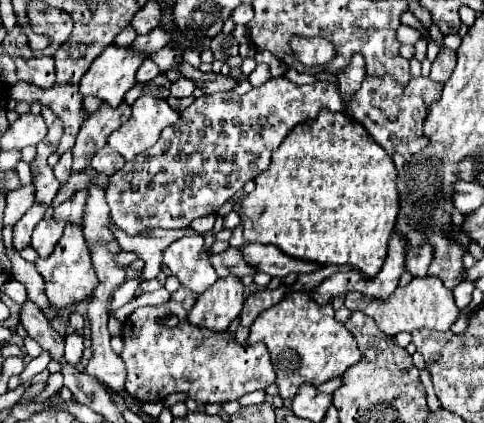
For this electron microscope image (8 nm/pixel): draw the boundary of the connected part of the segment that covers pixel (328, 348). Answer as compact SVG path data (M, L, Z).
M292 291L280 303L272 305L264 313L260 313L258 319L252 323L250 335L248 335L248 343L258 343L258 341L266 343L266 347L270 351L272 365L276 371L276 387L280 389L282 399L292 399L302 383L310 383L316 387L328 379L340 377L350 365L360 361L360 351L356 347L356 341L350 335L350 331L346 329L346 325L336 321L332 303L318 305L310 291Z

